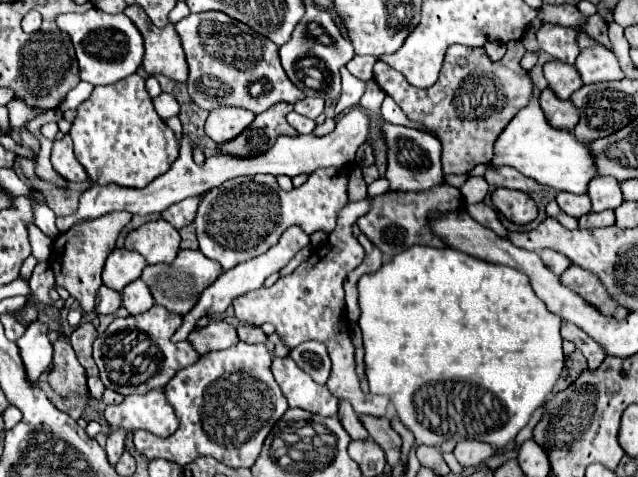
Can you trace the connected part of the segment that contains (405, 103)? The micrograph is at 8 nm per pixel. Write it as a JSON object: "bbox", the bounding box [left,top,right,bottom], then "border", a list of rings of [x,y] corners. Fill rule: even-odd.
{"bbox":[373,44,534,174],"border":[[[452,44],[444,56],[444,66],[438,82],[432,88],[412,88],[404,74],[382,61],[373,68],[374,80],[394,98],[408,120],[422,124],[442,140],[442,168],[446,174],[470,172],[476,164],[492,160],[492,144],[506,124],[530,102],[534,84],[528,70],[520,66],[524,44],[508,44],[508,52],[500,62],[492,62],[484,48],[468,48]]]}

